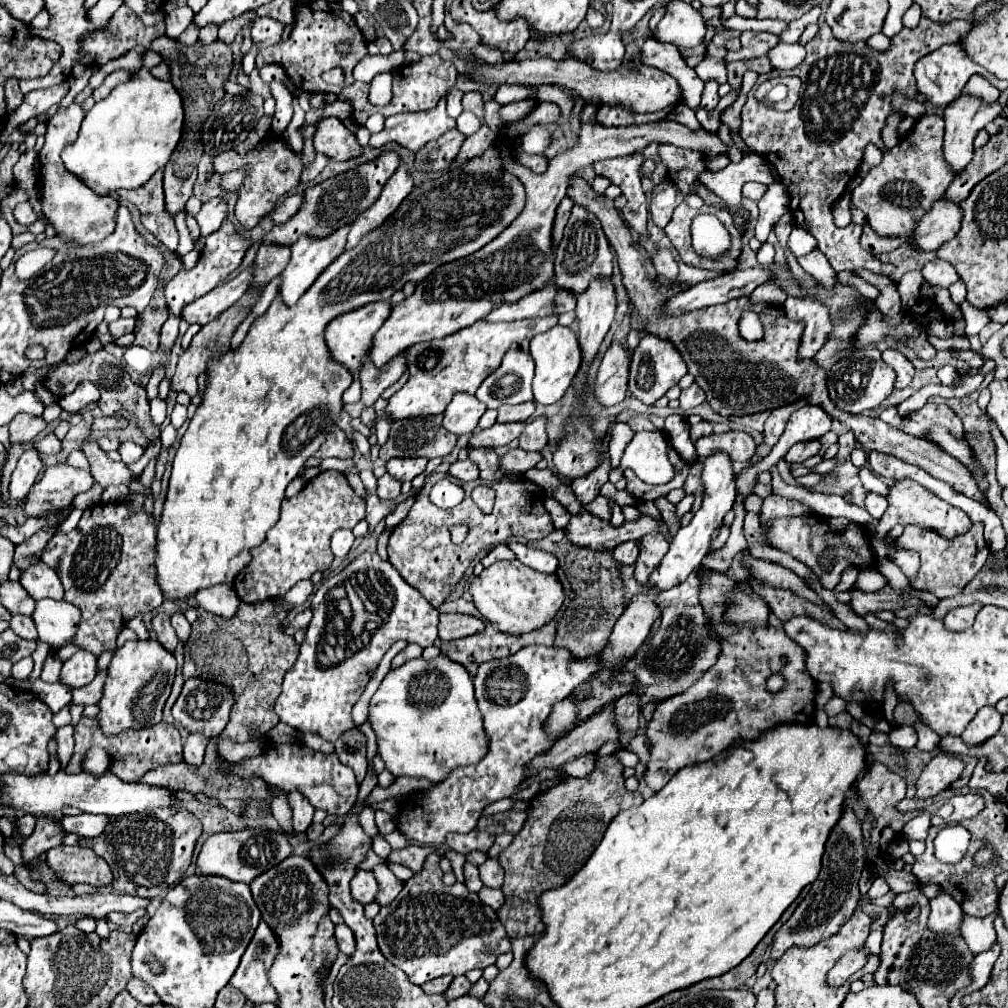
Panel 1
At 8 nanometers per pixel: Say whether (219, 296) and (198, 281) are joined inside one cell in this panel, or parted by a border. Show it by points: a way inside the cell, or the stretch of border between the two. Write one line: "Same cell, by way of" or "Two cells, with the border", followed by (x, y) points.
Two cells, with the border (181, 319), (182, 311), (186, 305), (190, 305), (196, 299), (203, 297), (206, 293), (212, 291), (214, 287), (217, 287), (226, 280)

